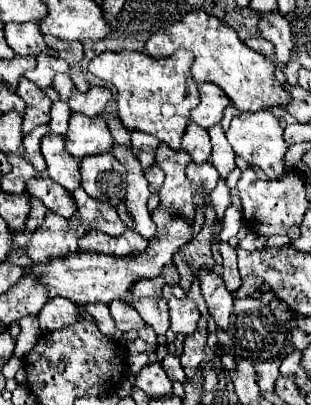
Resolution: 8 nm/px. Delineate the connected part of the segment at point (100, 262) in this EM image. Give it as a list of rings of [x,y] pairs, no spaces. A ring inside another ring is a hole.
[[[156,208],[154,222],[158,230],[154,238],[148,240],[148,248],[144,250],[144,254],[130,254],[126,258],[114,258],[114,256],[104,256],[104,254],[76,252],[64,260],[50,260],[48,264],[32,264],[28,266],[28,270],[32,270],[36,276],[42,278],[42,282],[48,284],[50,296],[62,296],[76,304],[88,304],[88,302],[108,304],[114,298],[126,300],[132,282],[140,278],[156,278],[162,272],[162,268],[172,262],[172,256],[180,250],[180,246],[194,238],[192,222],[188,222],[186,218],[178,218],[176,214],[170,214],[168,210]]]

